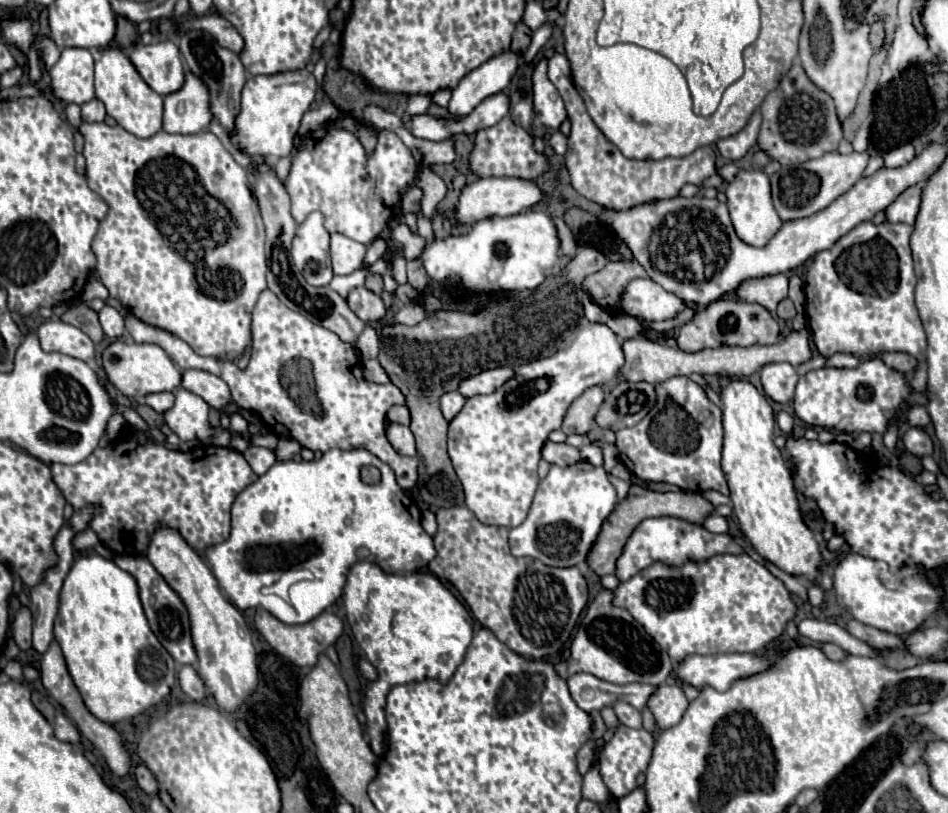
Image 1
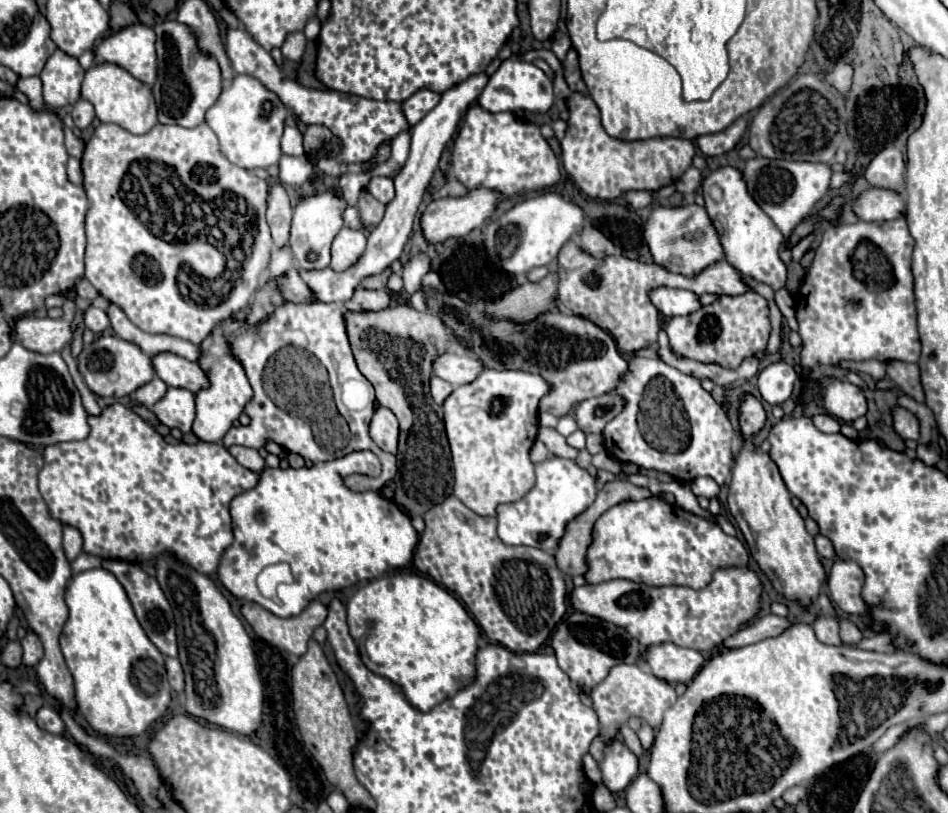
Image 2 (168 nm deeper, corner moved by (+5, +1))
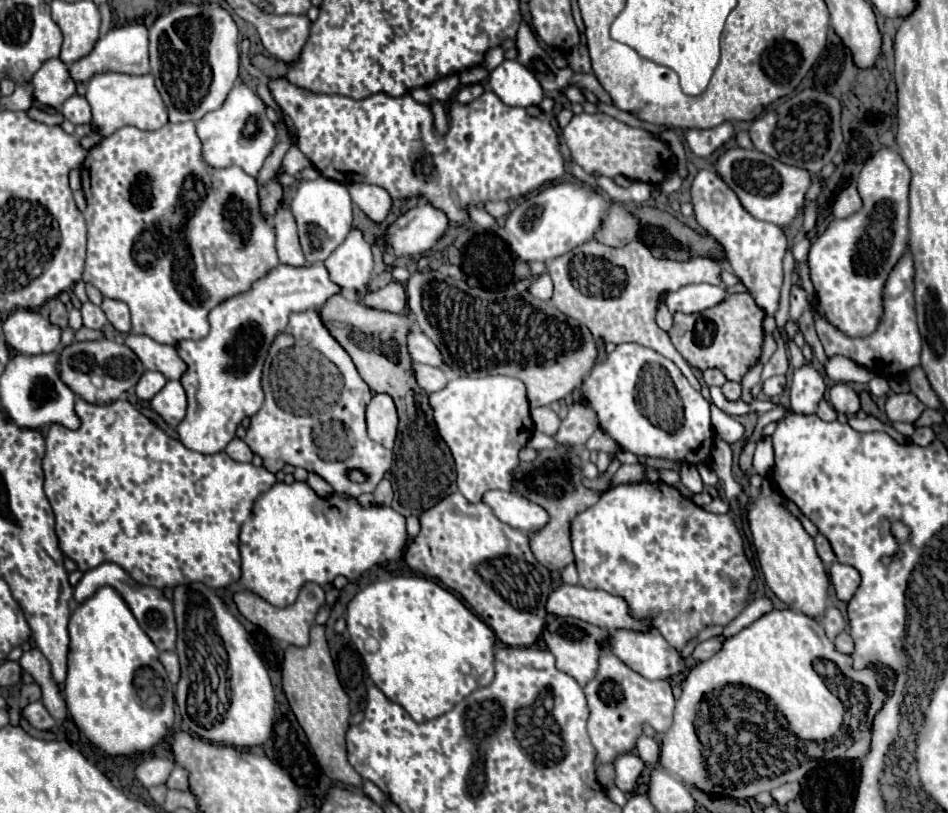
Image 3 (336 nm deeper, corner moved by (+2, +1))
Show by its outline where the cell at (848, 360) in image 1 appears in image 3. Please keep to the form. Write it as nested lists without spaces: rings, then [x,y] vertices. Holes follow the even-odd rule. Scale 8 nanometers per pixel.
[[[768,377],[764,383],[762,383],[762,391],[766,397],[778,397],[782,391],[784,391],[784,385],[786,385],[786,377]]]

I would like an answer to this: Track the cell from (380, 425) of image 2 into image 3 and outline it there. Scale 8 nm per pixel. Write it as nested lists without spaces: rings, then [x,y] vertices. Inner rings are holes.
[[[374,393],[374,397],[366,407],[366,425],[368,425],[368,437],[372,441],[384,445],[386,449],[394,447],[398,415],[390,395]]]

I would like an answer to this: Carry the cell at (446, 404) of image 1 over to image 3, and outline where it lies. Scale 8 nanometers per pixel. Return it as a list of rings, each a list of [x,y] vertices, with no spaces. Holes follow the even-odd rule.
[[[412,361],[412,373],[416,375],[416,383],[420,383],[420,387],[426,393],[440,391],[446,385],[446,375],[438,367],[428,367],[428,365]]]

